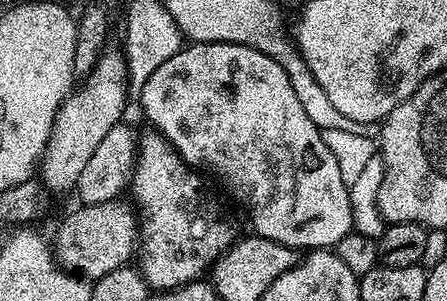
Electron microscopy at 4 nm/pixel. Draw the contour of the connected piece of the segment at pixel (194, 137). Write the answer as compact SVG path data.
M190 43L178 50L174 56L169 57L168 61L160 65L144 81L140 101L142 101L142 111L150 122L149 126L174 146L178 156L189 168L211 167L226 182L227 189L250 210L250 223L254 226L251 228L265 239L271 239L295 249L334 249L353 229L354 207L350 204L351 188L340 177L340 169L336 169L336 160L332 158L332 153L328 153L328 145L324 145L322 132L300 106L300 101L296 98L296 89L292 89L292 81L288 81L288 73L284 73L284 65L268 57L268 53L260 53L260 49L235 43Z

